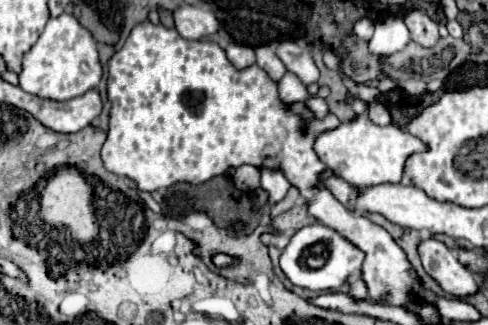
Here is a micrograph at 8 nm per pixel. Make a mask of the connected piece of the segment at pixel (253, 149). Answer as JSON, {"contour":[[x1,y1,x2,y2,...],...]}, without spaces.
{"contour":[[150,20,136,24,124,46,108,60,106,86,110,100,110,122,108,138,100,150,100,158,108,172,126,176,138,184,138,190,152,194,154,190,170,188,176,182,202,184,216,176,224,176,230,168,238,168,242,164,250,164,260,170,280,170,286,180,298,188,310,216,334,228,346,240,366,252,362,276,370,290,370,298,384,298,392,306,406,306,410,302,410,288,420,282,412,272,402,248,382,226,376,226,366,216,354,214,324,186,322,172,326,170,326,164,316,156,312,140,316,140,320,132,340,126,340,120,334,114,326,114,320,120,308,110,304,102,284,104,278,96,278,82,274,82,260,66,252,64,238,70,216,42,184,40,176,28,152,24]]}

